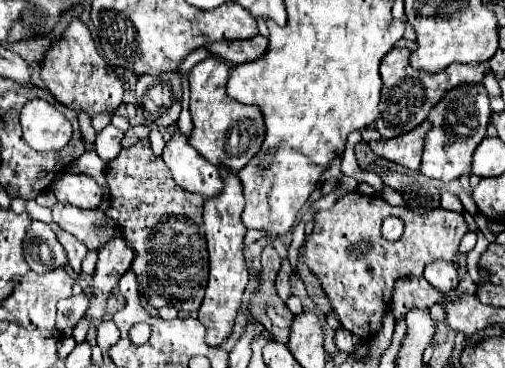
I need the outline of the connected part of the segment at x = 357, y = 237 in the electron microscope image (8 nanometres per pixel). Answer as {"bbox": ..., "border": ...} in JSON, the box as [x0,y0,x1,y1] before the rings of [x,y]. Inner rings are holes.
{"bbox":[301,193,469,343],"border":[[[347,193],[329,211],[317,213],[315,229],[303,243],[301,257],[307,269],[319,279],[341,327],[367,343],[369,337],[379,331],[383,311],[391,307],[395,281],[403,277],[423,277],[427,263],[439,259],[451,261],[467,231],[469,227],[459,213],[433,209],[419,215],[405,207],[393,207],[377,195]],[[389,215],[405,221],[405,233],[399,241],[387,241],[381,237],[381,223]],[[361,241],[371,241],[371,249],[365,257],[351,257],[351,247]]]}

